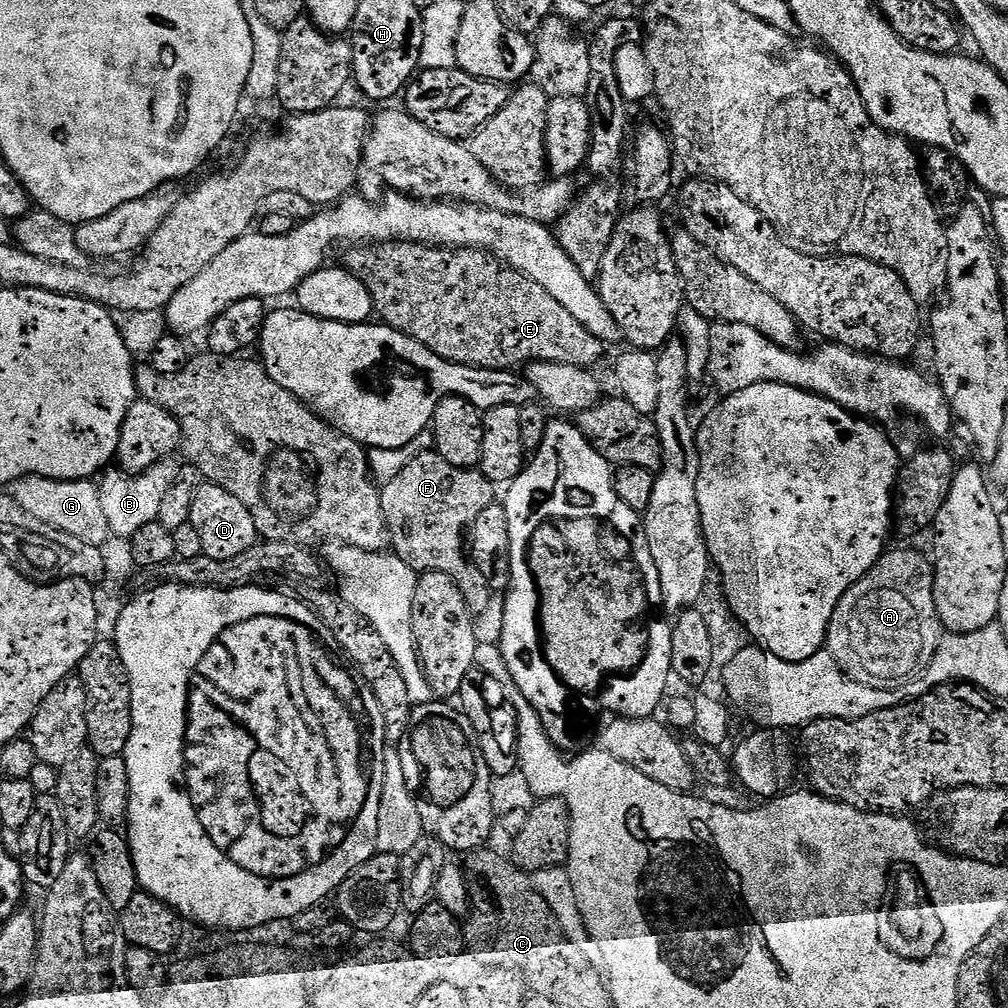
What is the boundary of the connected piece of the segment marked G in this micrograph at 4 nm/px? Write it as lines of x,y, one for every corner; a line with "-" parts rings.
29,476
17,480
10,493
18,506
30,516
31,521
40,523
45,529
62,531
87,544
104,546
110,540
106,512
102,510
100,489
91,479
50,480
42,476

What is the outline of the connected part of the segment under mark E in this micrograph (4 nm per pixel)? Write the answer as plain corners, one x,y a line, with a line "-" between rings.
389,242
372,246
356,246
347,253
346,267
356,273
368,287
375,315
391,328
405,332
422,342
434,354
452,364
466,364
470,368
516,370
533,362
569,364
591,369
603,354
605,345
590,334
570,310
560,305
558,298
550,298
538,282
514,271
495,256
478,248
441,248
426,244

